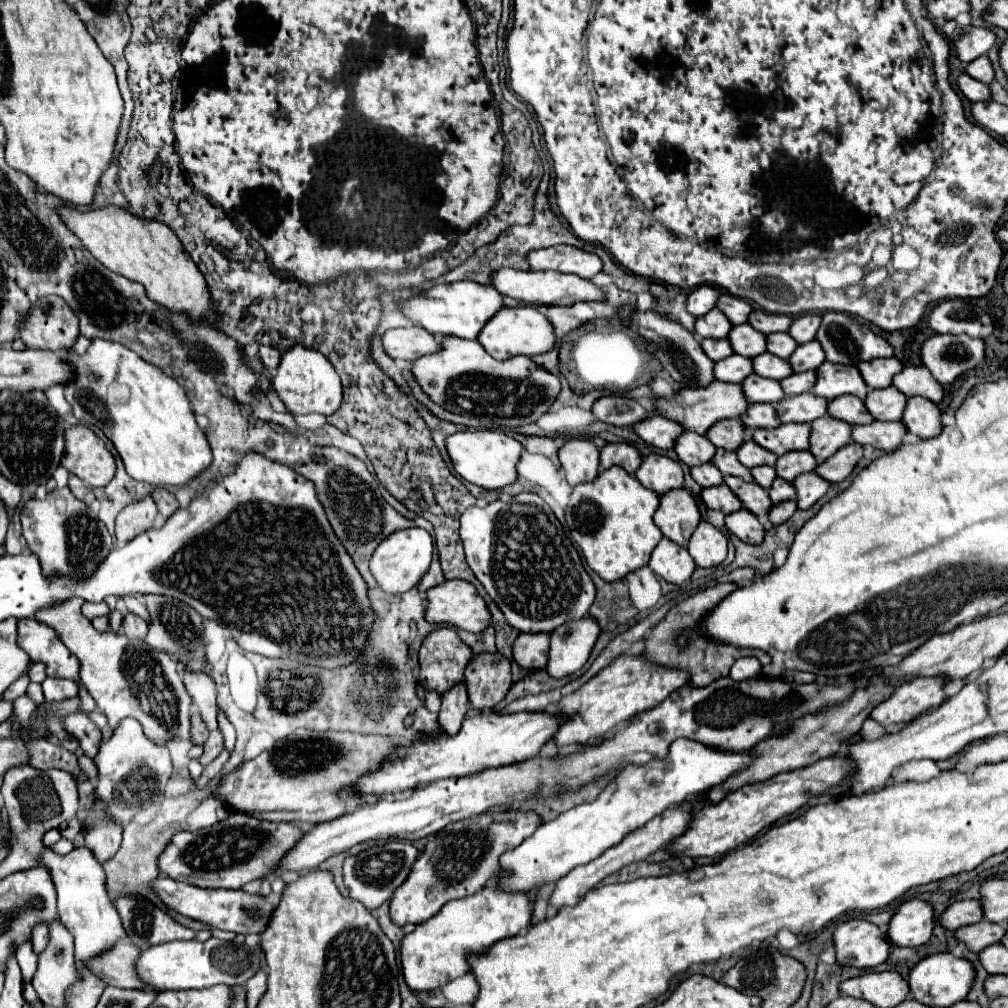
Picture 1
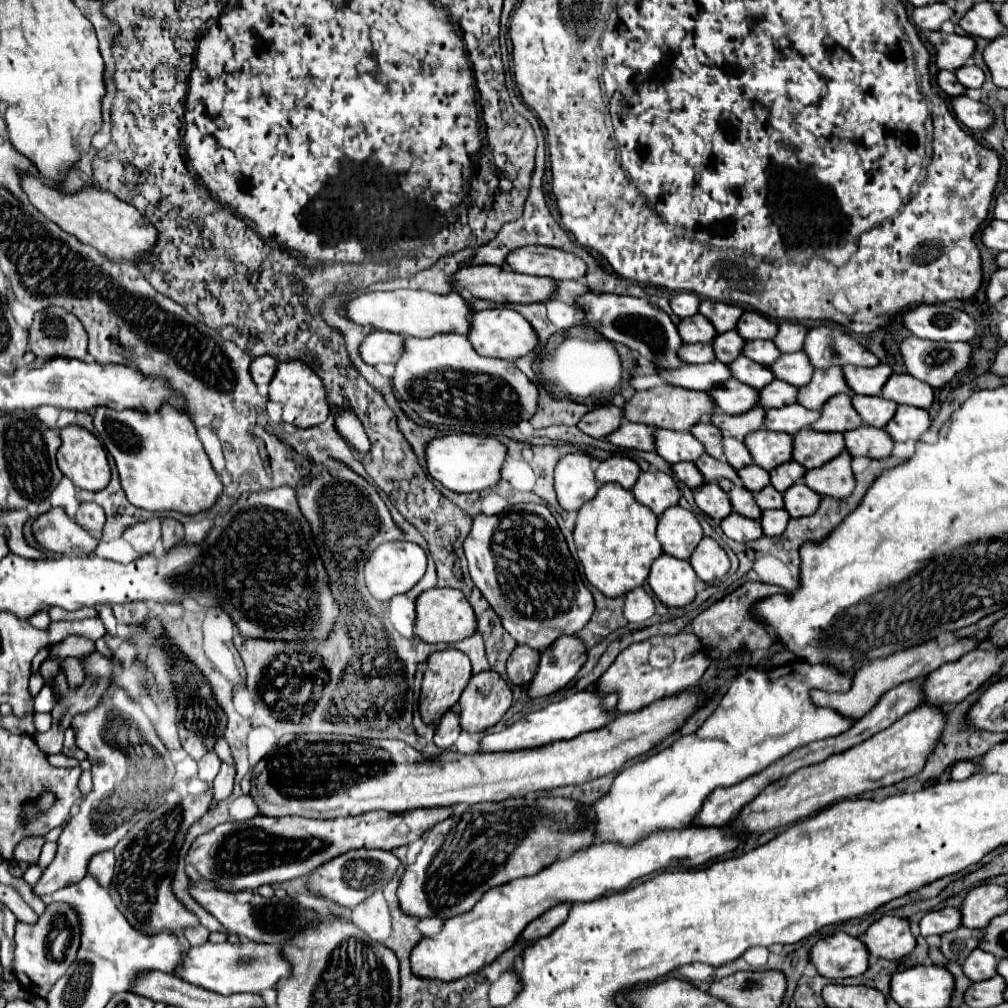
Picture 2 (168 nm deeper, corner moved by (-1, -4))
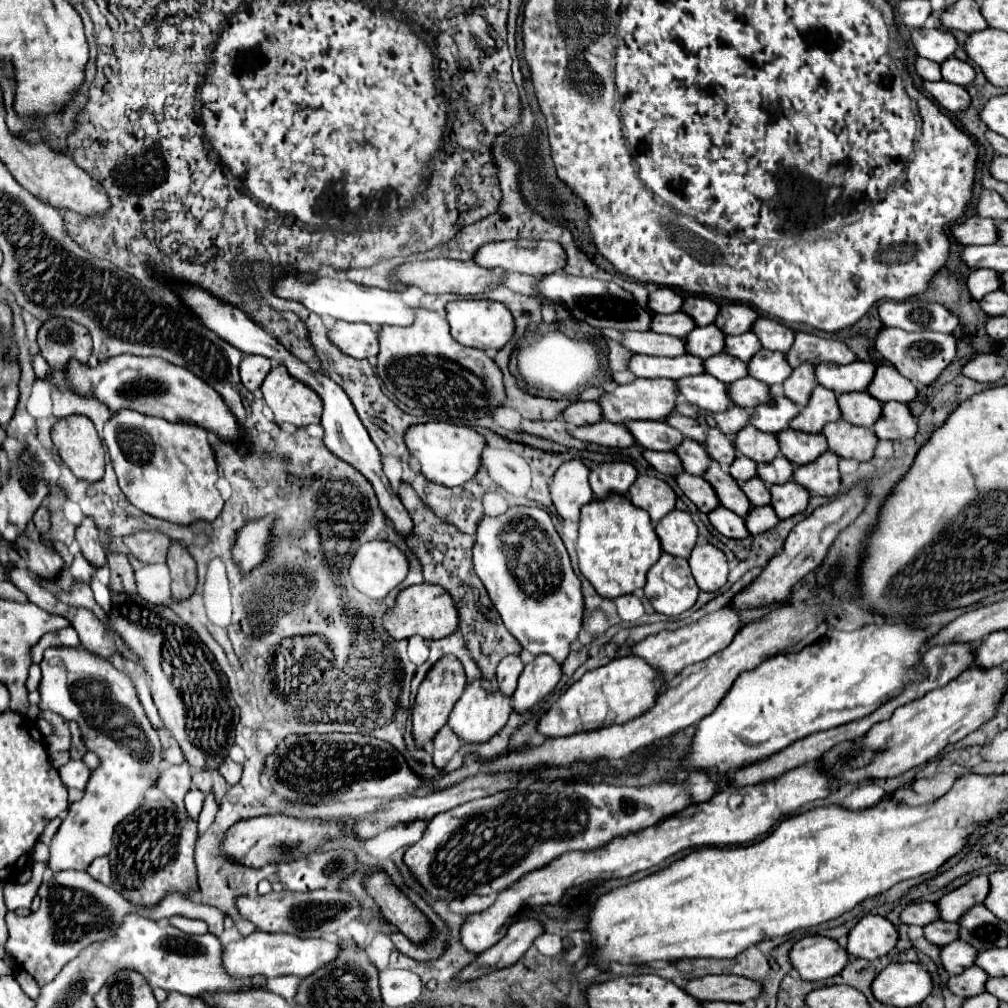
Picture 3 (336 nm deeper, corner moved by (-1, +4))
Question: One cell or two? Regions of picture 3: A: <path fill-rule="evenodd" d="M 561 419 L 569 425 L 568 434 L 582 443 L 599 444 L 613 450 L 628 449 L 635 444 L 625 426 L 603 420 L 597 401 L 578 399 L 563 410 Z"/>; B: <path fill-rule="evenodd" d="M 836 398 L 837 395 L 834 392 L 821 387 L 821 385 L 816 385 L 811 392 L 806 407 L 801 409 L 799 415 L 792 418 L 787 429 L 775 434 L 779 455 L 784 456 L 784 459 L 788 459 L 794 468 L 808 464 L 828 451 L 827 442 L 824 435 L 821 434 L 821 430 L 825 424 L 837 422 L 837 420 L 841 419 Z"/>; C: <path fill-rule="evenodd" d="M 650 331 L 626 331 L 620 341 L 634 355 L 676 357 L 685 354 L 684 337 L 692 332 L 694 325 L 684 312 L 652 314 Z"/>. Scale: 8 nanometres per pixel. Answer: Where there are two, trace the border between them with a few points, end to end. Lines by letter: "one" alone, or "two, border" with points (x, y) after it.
A: two, border (602, 420), (578, 426), (569, 425)
B: two, border (788, 427), (810, 433), (820, 433)
C: two, border (650, 330), (667, 334), (683, 338)

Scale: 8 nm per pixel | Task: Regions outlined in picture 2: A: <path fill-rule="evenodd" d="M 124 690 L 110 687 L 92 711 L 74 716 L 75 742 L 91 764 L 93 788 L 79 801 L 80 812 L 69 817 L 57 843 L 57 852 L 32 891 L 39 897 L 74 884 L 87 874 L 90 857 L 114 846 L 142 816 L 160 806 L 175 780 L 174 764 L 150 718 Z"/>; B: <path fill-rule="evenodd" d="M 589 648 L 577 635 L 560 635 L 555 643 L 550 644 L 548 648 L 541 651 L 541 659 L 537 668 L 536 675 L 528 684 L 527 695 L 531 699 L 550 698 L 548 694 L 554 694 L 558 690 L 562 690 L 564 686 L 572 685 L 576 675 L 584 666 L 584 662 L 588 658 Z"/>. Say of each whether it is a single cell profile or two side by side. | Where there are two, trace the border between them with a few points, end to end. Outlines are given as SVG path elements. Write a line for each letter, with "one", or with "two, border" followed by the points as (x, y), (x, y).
A: one
B: one

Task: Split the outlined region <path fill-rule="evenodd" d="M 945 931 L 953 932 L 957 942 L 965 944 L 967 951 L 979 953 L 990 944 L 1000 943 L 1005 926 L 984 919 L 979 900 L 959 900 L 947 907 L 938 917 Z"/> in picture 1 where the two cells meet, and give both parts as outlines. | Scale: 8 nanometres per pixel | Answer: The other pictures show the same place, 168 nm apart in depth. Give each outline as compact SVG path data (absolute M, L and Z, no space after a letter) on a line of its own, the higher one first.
M976 899L953 902L938 919L945 931L953 932L956 928L981 922L984 919L982 904Z
M983 919L981 922L962 926L954 931L955 939L965 944L967 951L979 953L990 944L1000 943L1004 936L1005 926Z

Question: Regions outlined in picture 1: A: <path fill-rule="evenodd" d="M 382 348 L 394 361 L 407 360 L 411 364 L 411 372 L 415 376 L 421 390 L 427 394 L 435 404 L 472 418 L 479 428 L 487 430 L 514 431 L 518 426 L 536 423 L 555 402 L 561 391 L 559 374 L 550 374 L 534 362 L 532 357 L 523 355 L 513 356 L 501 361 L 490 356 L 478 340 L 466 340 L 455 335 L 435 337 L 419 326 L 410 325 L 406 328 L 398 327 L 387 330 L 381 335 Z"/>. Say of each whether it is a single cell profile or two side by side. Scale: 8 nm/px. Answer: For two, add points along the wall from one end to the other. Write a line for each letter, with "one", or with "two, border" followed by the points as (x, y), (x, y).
A: two, border (439, 338), (438, 350), (428, 352), (410, 362)

